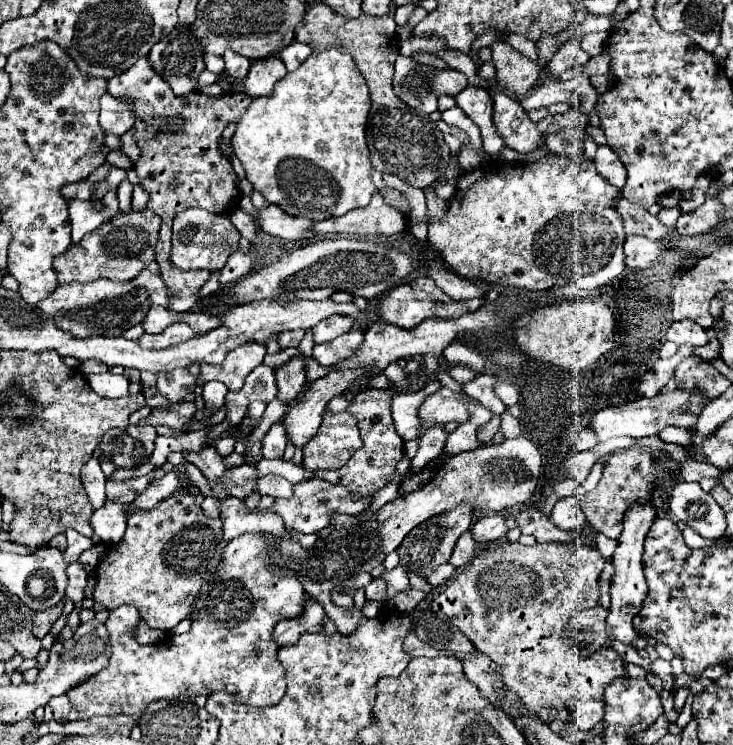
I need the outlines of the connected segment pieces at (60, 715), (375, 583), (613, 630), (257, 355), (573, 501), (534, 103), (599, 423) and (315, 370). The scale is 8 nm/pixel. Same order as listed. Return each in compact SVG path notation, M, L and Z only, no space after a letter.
M66 694L54 696L54 698L48 700L48 706L50 706L52 712L54 712L54 720L60 722L60 724L64 724L64 722L66 722L66 716L68 716L68 712L70 712L70 700L68 700L68 696L66 696Z
M374 578L364 590L366 590L366 598L368 600L376 600L376 602L384 602L386 596L386 580L384 578Z
M644 502L644 504L634 504L626 516L624 516L624 530L620 534L620 544L614 552L612 564L614 564L614 578L612 578L612 606L610 606L610 614L606 618L606 634L608 634L608 642L606 646L610 646L612 642L622 642L622 644L632 644L638 636L632 628L632 618L642 610L642 602L648 594L648 586L642 574L642 550L644 550L644 538L652 526L652 522L656 520L656 506L652 502Z
M246 342L228 352L222 364L200 364L200 374L196 376L196 384L204 386L210 380L218 380L228 386L228 390L236 392L242 388L246 376L262 364L266 356L266 346L258 342Z
M580 488L578 494L574 496L566 496L566 498L560 498L556 504L554 504L554 510L552 510L552 516L550 520L556 524L556 526L564 526L564 530L580 530L586 520L584 520L584 514L580 510L580 504L584 500L584 490Z
M576 74L568 82L554 78L540 80L536 88L530 94L518 98L518 102L526 112L536 108L548 108L556 102L568 102L572 108L584 114L594 114L594 102L598 102L598 92L594 90L586 74Z
M674 390L668 394L658 394L656 398L648 400L648 398L640 398L634 402L624 402L618 406L608 406L604 410L600 410L594 420L592 420L592 428L596 430L600 440L610 440L616 436L628 436L628 438L644 438L644 436L656 436L660 430L668 428L668 426L676 426L676 428L694 428L700 412L704 410L708 402L702 396L702 390Z
M302 356L302 358L304 358L304 364L306 364L306 374L310 376L310 382L322 378L328 372L328 368L322 368L312 356Z

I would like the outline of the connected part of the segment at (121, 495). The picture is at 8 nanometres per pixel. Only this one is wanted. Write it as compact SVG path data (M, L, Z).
M142 476L138 480L129 480L128 482L114 482L108 479L105 485L106 501L114 499L128 505L148 484L150 484L148 476Z

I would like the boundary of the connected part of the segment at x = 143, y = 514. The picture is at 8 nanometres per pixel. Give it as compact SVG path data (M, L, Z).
M174 494L158 502L158 506L152 510L138 510L128 516L128 528L124 538L118 544L110 546L106 558L96 566L94 600L100 602L106 610L114 610L122 604L132 604L138 608L142 620L150 628L168 632L180 620L190 616L192 602L198 590L218 568L218 562L222 558L222 546L226 546L226 540L222 538L222 520L204 516L202 508L196 506L194 496Z

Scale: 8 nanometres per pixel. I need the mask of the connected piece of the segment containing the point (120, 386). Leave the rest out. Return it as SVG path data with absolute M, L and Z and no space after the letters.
M104 372L104 374L88 374L86 378L92 384L92 388L106 398L118 398L128 394L128 380L124 376Z

